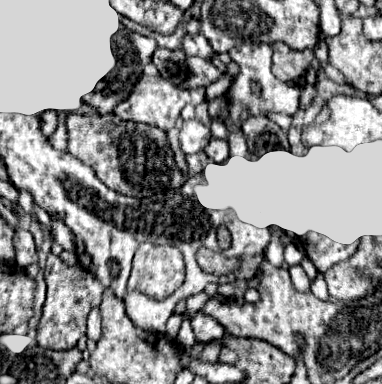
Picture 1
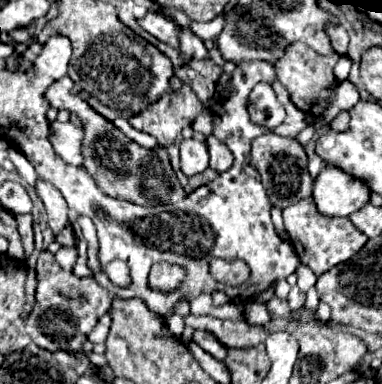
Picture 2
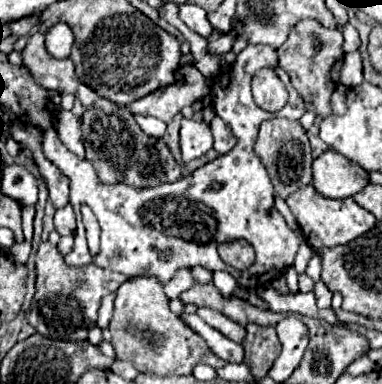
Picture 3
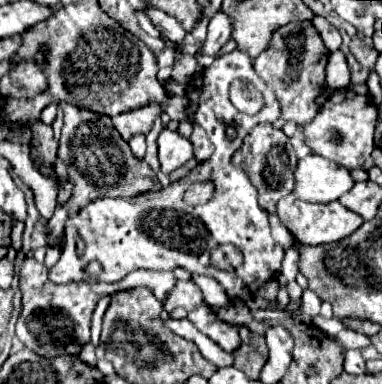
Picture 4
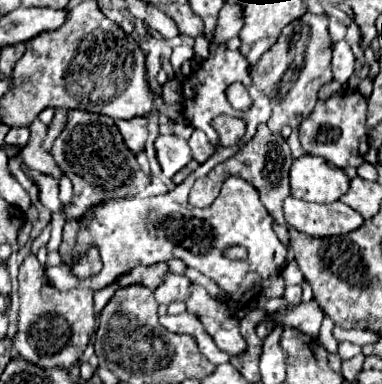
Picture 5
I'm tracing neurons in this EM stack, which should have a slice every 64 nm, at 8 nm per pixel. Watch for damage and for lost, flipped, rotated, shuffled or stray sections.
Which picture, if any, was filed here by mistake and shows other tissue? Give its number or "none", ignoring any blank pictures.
none

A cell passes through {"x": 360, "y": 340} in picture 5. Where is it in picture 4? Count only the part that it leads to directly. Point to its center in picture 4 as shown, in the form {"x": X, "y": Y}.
{"x": 332, "y": 327}

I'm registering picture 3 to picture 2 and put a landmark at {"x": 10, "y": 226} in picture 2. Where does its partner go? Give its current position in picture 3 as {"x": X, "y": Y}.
{"x": 13, "y": 217}

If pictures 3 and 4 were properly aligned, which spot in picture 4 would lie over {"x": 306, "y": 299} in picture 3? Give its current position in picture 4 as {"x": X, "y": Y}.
{"x": 296, "y": 303}

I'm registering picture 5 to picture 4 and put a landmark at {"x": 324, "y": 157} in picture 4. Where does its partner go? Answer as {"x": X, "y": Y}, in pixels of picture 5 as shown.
{"x": 319, "y": 157}

